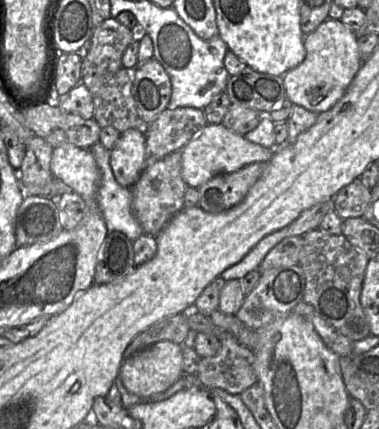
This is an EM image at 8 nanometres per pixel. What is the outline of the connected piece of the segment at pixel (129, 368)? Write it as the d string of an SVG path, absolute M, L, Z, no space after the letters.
M160 341L127 357L120 368L119 377L124 387L140 397L147 397L167 390L183 374L182 344Z

